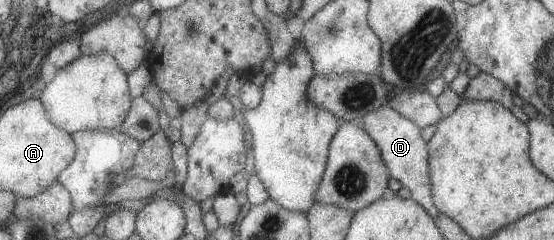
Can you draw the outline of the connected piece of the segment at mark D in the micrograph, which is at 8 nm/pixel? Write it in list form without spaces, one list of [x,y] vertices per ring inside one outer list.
[[[387,104],[367,112],[358,122],[379,148],[380,158],[388,171],[387,175],[397,179],[402,187],[406,187],[410,191],[410,198],[435,219],[438,209],[433,205],[430,196],[427,144],[419,135],[420,129]]]

